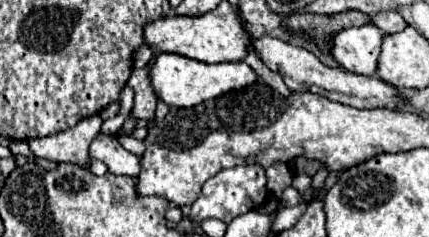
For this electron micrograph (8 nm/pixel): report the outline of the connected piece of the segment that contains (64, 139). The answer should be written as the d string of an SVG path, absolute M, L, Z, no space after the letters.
M93 115L63 133L43 137L43 139L31 139L29 149L41 159L49 159L57 163L67 161L85 167L85 163L89 161L87 149L91 141L97 137L97 133L101 131L101 123L103 119L99 115Z

